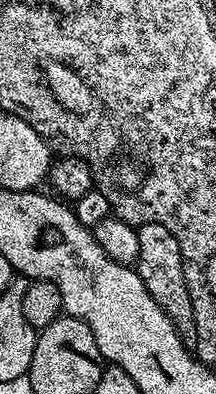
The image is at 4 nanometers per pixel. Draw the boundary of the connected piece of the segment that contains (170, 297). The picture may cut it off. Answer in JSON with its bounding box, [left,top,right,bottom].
[138,222,196,347]

